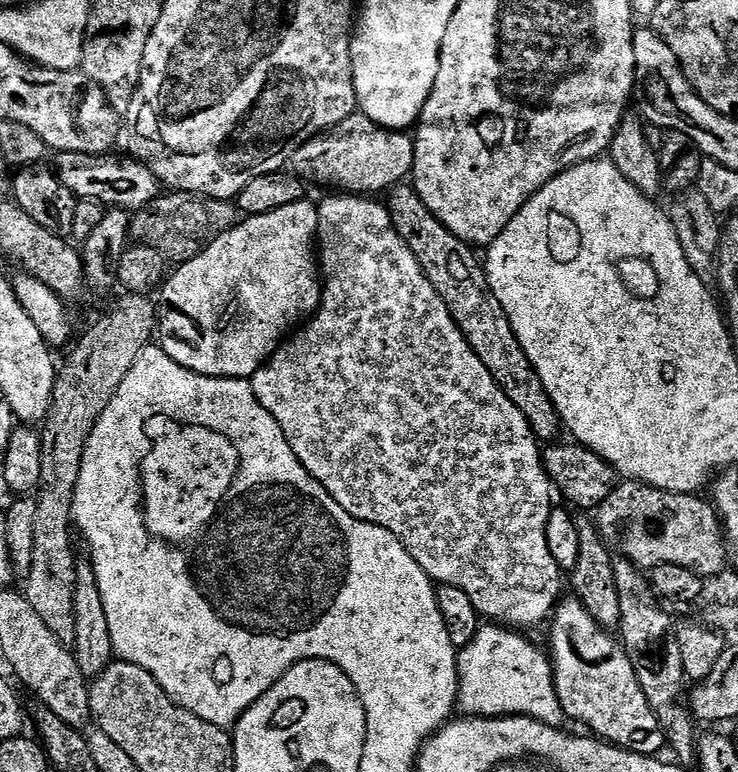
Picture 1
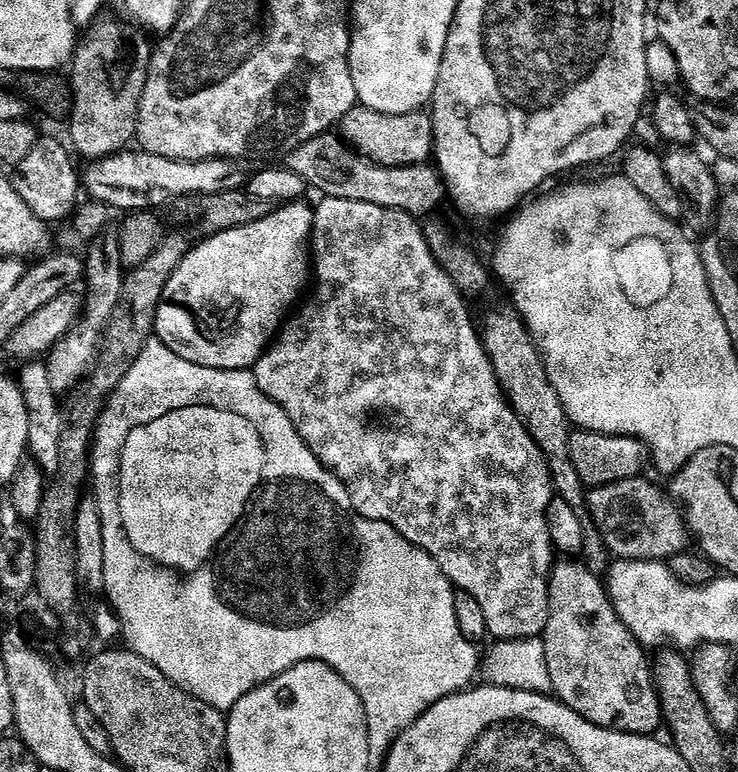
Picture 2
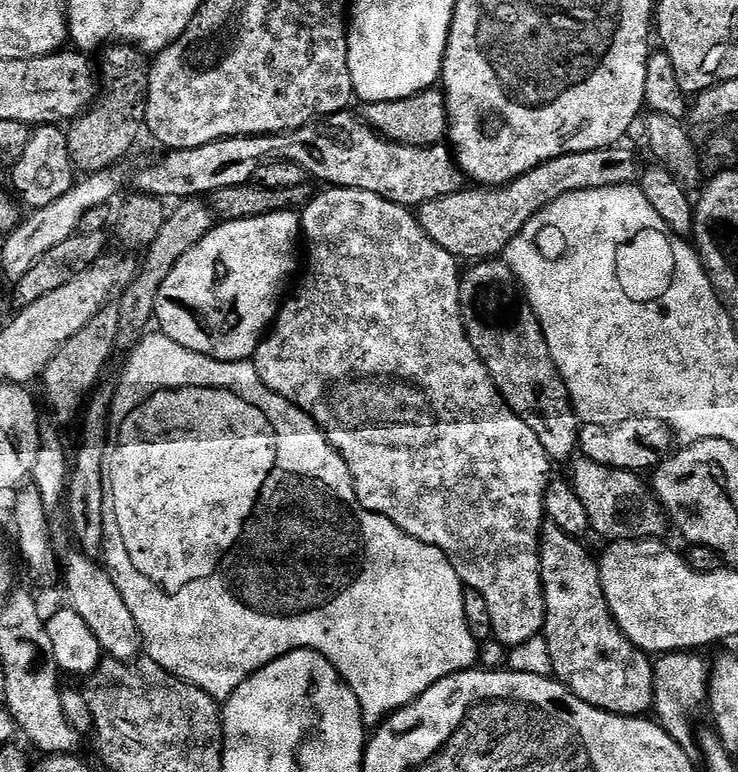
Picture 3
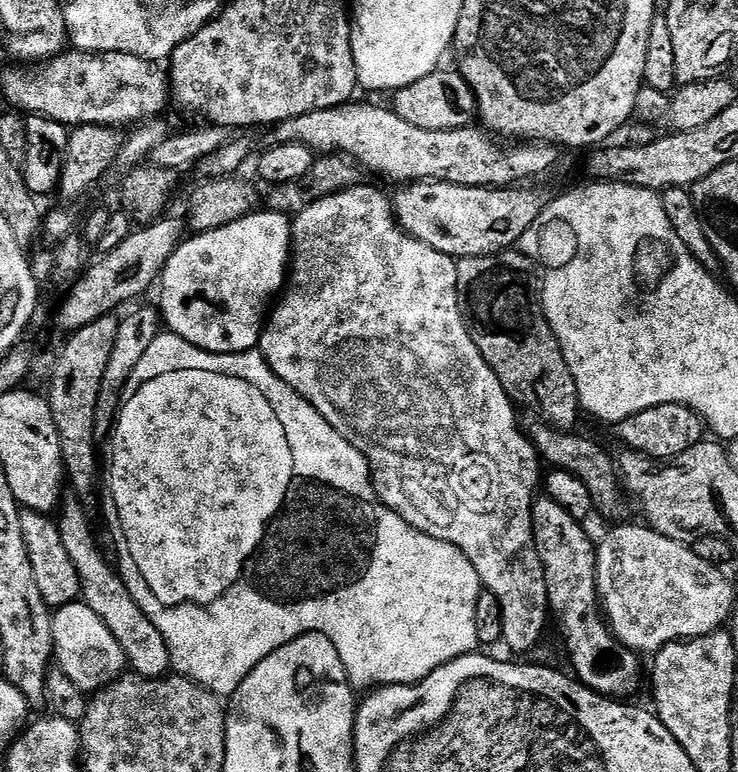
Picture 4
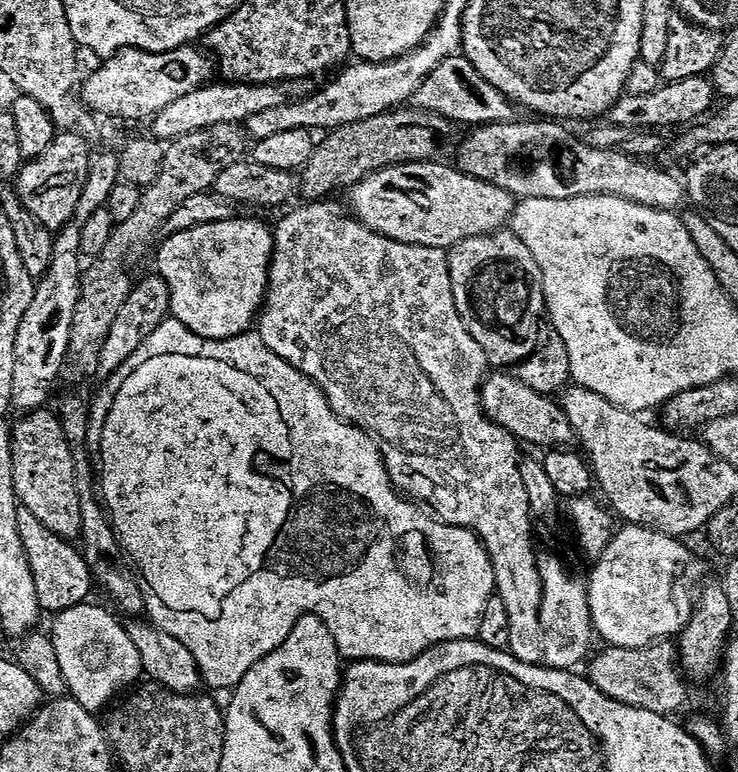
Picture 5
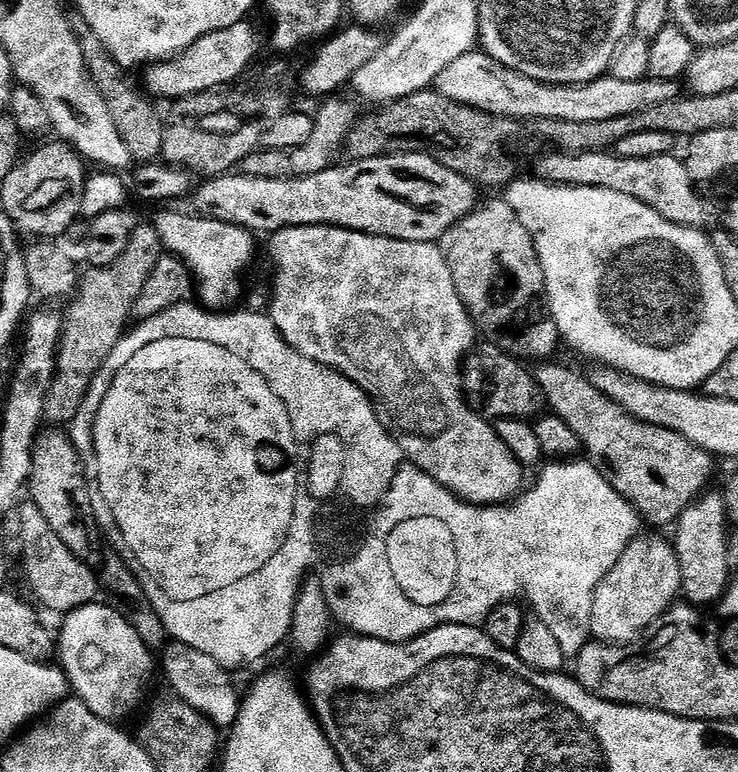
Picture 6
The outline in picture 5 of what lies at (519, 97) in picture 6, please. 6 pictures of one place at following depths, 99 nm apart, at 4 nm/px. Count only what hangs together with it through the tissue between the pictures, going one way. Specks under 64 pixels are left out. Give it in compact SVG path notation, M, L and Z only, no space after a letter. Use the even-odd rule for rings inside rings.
M462 54L446 58L428 75L426 82L422 82L416 91L414 104L424 112L433 112L451 120L457 126L507 124L518 116L513 101L502 95L486 78L482 78L482 74ZM708 76L682 78L681 80L661 83L660 87L652 94L625 94L621 96L620 101L606 113L606 120L607 123L614 124L618 128L631 128L633 130L639 130L639 128L676 128L679 124L692 126L703 121L713 111L712 103L715 100L718 100L716 85Z

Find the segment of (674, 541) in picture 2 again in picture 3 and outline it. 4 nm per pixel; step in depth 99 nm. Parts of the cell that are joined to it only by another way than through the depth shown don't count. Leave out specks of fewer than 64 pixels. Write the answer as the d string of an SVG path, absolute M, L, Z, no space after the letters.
M583 458L577 459L572 466L570 483L578 494L578 498L582 498L582 506L586 506L586 514L592 523L591 531L593 533L597 532L604 540L616 540L612 542L636 542L632 540L648 540L651 536L663 534L664 524L666 528L665 513L662 511L660 502L656 499L651 487L645 481L643 484L640 481L643 479L637 473L598 466L593 460L585 460Z

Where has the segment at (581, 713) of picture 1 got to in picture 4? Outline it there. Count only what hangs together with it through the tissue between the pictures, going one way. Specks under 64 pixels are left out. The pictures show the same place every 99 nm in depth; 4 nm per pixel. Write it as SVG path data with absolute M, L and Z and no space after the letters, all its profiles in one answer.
M547 494L537 495L532 501L532 533L546 578L548 606L554 620L560 623L575 679L600 696L632 698L640 688L641 657L612 635L611 627L602 615L596 587L597 545L594 540L592 544L584 527L581 521L570 518L570 514L566 514L566 510Z

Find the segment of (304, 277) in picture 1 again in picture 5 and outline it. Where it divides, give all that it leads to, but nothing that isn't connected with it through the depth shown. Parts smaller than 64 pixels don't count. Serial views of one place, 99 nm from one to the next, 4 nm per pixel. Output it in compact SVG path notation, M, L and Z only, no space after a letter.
M233 218L231 220L223 220L222 222L210 222L206 226L194 226L194 230L184 230L174 236L168 236L165 241L164 245L161 243L155 249L155 271L166 282L172 294L171 315L175 320L182 322L182 326L186 326L194 334L198 334L207 340L229 340L235 336L241 336L242 333L249 331L257 323L264 306L264 297L268 294L268 271L272 268L272 252L276 249L276 237L271 227L267 228L260 220L239 220L239 218Z

